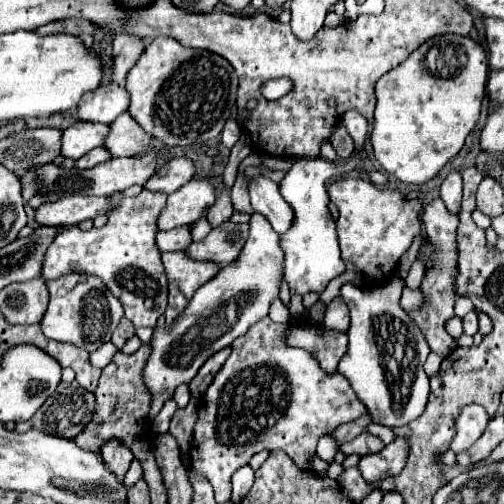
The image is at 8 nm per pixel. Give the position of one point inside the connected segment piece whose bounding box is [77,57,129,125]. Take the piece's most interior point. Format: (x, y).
(107, 101)

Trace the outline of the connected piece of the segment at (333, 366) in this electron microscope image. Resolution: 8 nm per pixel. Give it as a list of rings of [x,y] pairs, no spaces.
[[[301,315],[287,325],[285,343],[309,351],[329,375],[337,371],[339,361],[347,355],[347,335],[327,329],[323,321],[313,321],[307,315]]]

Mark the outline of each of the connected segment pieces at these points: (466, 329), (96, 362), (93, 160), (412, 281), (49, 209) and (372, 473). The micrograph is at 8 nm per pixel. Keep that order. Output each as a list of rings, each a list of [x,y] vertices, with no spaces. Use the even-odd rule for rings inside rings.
[[[469,311],[465,317],[463,317],[463,333],[465,335],[475,335],[477,329],[479,329],[479,323],[477,323],[477,313],[475,311]]]
[[[109,341],[109,343],[103,343],[99,349],[95,349],[91,355],[89,355],[89,363],[97,369],[103,369],[107,363],[111,363],[111,355],[115,355],[117,347]]]
[[[97,147],[97,149],[91,149],[87,155],[83,155],[81,159],[75,161],[75,169],[89,169],[89,167],[95,167],[103,161],[109,161],[111,155],[109,151],[105,151],[105,147]]]
[[[415,261],[415,263],[411,265],[411,269],[409,269],[407,279],[405,279],[405,287],[409,287],[409,289],[417,289],[417,287],[421,285],[421,281],[423,281],[423,275],[425,275],[425,267],[423,267],[423,263],[421,263],[421,261]]]
[[[121,193],[111,197],[63,197],[43,203],[35,209],[35,223],[49,227],[69,227],[85,219],[93,219],[99,213],[107,213],[121,201]]]
[[[395,439],[383,451],[375,455],[365,455],[359,461],[359,471],[367,483],[377,483],[387,477],[395,477],[407,463],[407,441]]]

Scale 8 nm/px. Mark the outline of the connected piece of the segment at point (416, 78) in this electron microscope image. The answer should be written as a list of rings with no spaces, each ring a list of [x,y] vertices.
[[[455,33],[421,43],[401,65],[375,85],[377,105],[371,145],[381,167],[403,183],[423,185],[455,157],[481,111],[487,81],[487,55],[479,43]]]

